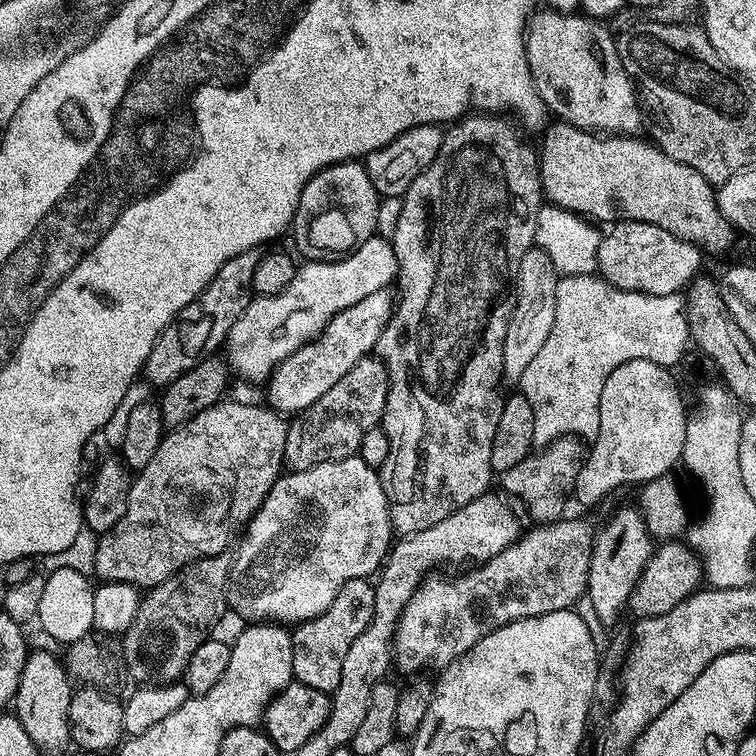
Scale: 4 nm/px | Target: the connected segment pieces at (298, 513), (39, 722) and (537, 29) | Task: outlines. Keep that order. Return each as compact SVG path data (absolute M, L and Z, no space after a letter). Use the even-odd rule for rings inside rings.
M358 454L347 456L346 459L338 462L322 462L318 466L310 466L301 472L289 471L287 474L281 475L280 479L274 482L274 486L268 492L268 497L260 503L260 509L248 521L243 536L239 541L239 544L241 544L240 549L236 552L236 560L234 556L230 564L228 606L233 613L236 611L242 619L248 620L244 622L272 622L275 620L280 622L288 622L284 620L307 622L313 620L316 616L321 616L330 606L330 602L334 602L338 590L342 590L342 586L346 586L346 582L371 577L383 565L394 543L391 510L380 481L380 473L377 469L366 466L366 462L362 462L362 458Z
M29 651L22 678L14 697L14 714L22 722L22 730L41 748L56 750L69 747L68 710L74 691L74 680L67 667L52 652Z
M553 10L533 11L526 23L526 31L524 33L524 50L526 52L526 62L530 68L530 78L534 80L534 86L538 90L538 94L542 98L545 109L549 113L552 112L553 117L559 118L563 123L573 124L575 128L587 128L597 134L636 134L639 133L639 128L642 128L642 109L640 101L636 94L634 82L626 74L626 70L622 66L622 62L618 58L618 50L613 33L608 33L607 23L601 22L599 19L585 14L577 14L576 12L555 12Z

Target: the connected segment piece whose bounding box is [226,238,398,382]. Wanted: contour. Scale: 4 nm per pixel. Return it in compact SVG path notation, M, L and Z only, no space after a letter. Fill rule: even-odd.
M384 238L367 240L365 244L361 244L359 248L343 258L333 258L327 262L301 263L297 267L294 282L290 282L290 286L286 286L286 290L282 290L282 294L256 296L248 303L242 318L238 318L238 322L234 322L234 326L230 330L226 341L226 349L228 348L226 358L231 367L235 371L237 368L246 379L267 381L273 370L287 356L294 354L294 350L298 350L307 340L312 340L317 336L330 322L330 318L334 318L334 314L346 310L346 306L354 306L354 302L362 302L362 298L366 298L366 294L385 291L389 287L388 283L391 280L393 283L397 276L396 251Z

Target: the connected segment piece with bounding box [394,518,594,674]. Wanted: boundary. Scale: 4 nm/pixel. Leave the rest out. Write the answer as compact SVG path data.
M561 518L556 523L537 527L537 532L528 531L514 541L502 554L490 558L485 564L473 567L465 576L457 580L429 579L420 585L419 590L400 615L394 641L394 664L404 674L416 674L433 660L437 666L454 662L474 642L486 634L498 630L515 620L550 614L554 610L572 608L575 600L585 595L588 590L588 567L592 557L593 529L586 528L578 520Z

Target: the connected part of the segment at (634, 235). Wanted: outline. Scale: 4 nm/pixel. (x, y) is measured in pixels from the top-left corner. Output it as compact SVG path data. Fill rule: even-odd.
M621 220L612 233L600 241L598 272L615 288L631 292L645 292L651 296L683 293L700 268L701 249L689 240L678 238L650 222Z

